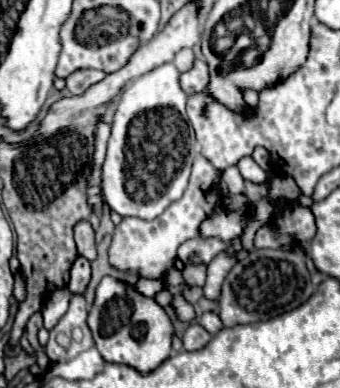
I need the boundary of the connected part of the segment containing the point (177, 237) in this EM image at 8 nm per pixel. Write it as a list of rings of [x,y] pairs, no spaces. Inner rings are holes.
[[[198,157],[192,167],[190,183],[184,191],[184,197],[172,203],[160,217],[152,221],[144,221],[138,217],[124,217],[122,223],[116,227],[112,245],[110,245],[110,263],[122,271],[136,271],[142,277],[162,279],[166,269],[174,265],[176,249],[186,239],[198,237],[198,225],[216,211],[216,205],[206,203],[206,193],[218,193],[218,189],[210,189],[210,185],[218,183],[220,171],[212,167],[212,163],[204,157]]]

